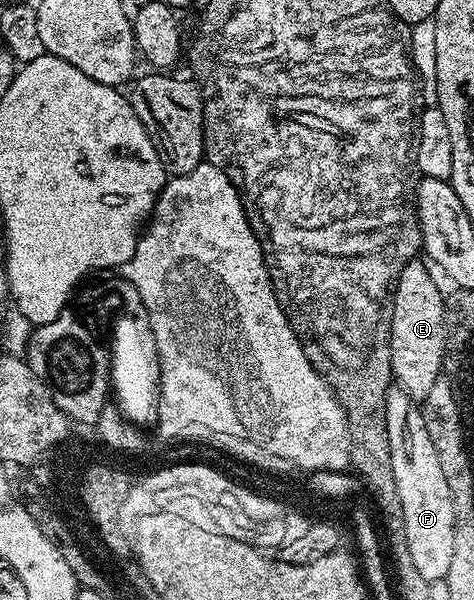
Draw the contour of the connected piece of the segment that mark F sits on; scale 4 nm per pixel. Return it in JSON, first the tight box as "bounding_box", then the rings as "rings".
{"bounding_box":[385,386,455,582],"rings":[[[392,386],[387,389],[385,422],[389,430],[389,454],[393,466],[393,478],[397,478],[397,494],[401,498],[401,510],[405,518],[405,538],[409,546],[409,558],[413,558],[413,563],[423,578],[430,582],[446,581],[449,565],[453,559],[455,533],[453,498],[449,494],[449,482],[445,482],[445,474],[441,474],[441,462],[437,458],[437,450],[433,450],[429,430],[425,430],[425,418],[420,405],[412,400],[404,388]]]}

